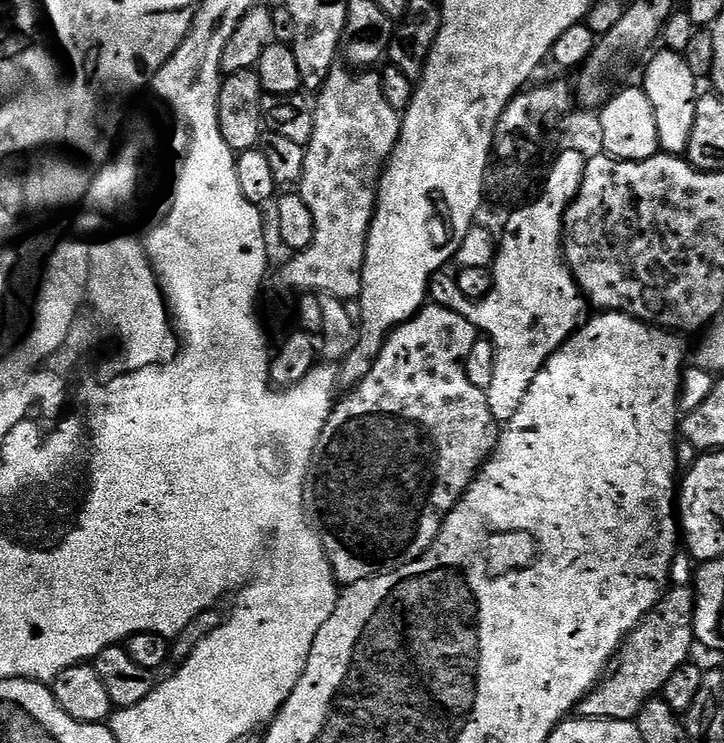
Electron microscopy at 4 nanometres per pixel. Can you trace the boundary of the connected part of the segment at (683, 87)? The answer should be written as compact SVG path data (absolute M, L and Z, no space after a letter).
M660 50L660 53L648 64L644 72L642 87L650 98L650 106L654 106L654 118L658 122L658 138L660 152L669 156L684 156L690 142L690 132L694 130L696 114L696 92L698 78L691 72L685 57L679 52Z

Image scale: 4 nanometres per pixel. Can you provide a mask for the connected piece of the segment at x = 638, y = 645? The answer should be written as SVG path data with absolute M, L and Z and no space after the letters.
M669 587L655 606L648 611L647 616L641 620L639 626L624 639L615 656L608 661L607 669L600 677L600 683L592 688L582 698L578 705L578 712L586 720L631 720L635 721L636 715L646 706L646 702L657 699L663 693L666 681L674 675L678 666L689 663L688 656L694 649L694 633L692 623L694 622L694 610L696 609L696 594L691 587L676 588Z

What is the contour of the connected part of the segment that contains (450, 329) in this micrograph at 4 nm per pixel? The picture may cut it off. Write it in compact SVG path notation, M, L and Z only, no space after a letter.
M429 303L420 309L412 319L407 320L388 333L388 340L382 346L374 366L360 380L360 383L351 389L352 392L344 401L333 407L330 418L322 430L312 455L312 465L308 468L308 477L304 483L304 513L308 515L308 522L316 531L316 536L322 542L326 558L330 562L332 572L336 576L336 583L340 586L357 584L369 580L372 576L392 572L395 568L406 566L420 558L435 542L445 518L452 513L452 507L464 497L473 480L483 469L484 463L496 449L496 442L500 439L501 429L490 414L490 402L485 389L474 386L470 378L466 378L464 363L474 350L474 342L478 338L478 329L467 315L455 312L452 308L443 308L440 304Z

